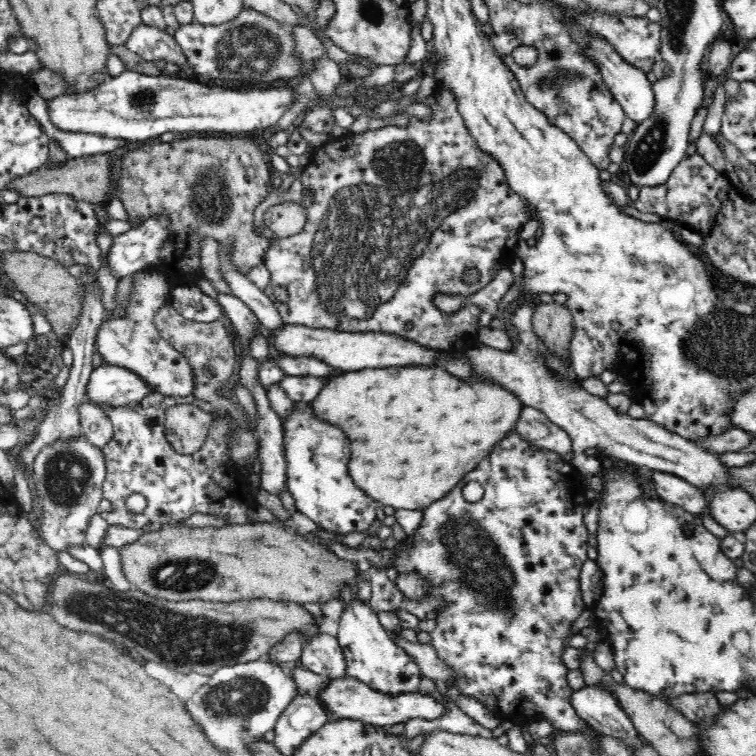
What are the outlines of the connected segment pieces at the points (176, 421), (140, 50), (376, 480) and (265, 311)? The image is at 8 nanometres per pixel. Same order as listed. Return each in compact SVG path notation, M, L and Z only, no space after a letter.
M176 404L164 412L164 434L172 450L182 456L196 455L210 432L212 417L196 404Z
M142 23L132 31L126 46L144 60L150 60L150 62L164 60L168 64L178 66L178 71L186 72L193 80L201 81L199 74L195 74L193 67L195 64L189 63L183 46L180 46L174 34Z
M422 364L414 365L398 365L398 366L381 366L381 368L364 368L356 371L341 372L337 376L328 380L328 386L322 390L322 394L312 402L317 413L332 424L340 424L346 434L352 440L352 476L356 476L356 484L360 484L360 488L368 493L374 500L383 505L391 505L393 508L406 508L408 510L425 510L437 500L443 499L451 490L458 486L460 480L466 478L468 472L476 471L480 464L490 455L494 454L500 444L510 438L512 434L516 434L519 420L522 418L522 411L524 407L524 400L520 394L516 393L514 389L508 389L506 384L503 384L502 379L498 379L495 375L470 372L474 376L470 376L468 380L458 378L450 372L446 372L445 368L440 366L424 366Z
M221 254L220 258L233 294L254 311L254 314L260 319L265 333L280 332L280 330L286 329L286 323L273 299L247 276L238 275L236 271L232 271L232 267L228 267L228 261L224 259L224 255Z

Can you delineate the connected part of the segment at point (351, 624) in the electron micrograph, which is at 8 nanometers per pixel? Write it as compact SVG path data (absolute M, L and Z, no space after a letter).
M350 579L340 580L336 584L333 596L344 604L339 620L337 639L345 656L348 677L362 680L384 692L416 692L426 672L415 656L393 640L390 632L384 628L379 616L372 610L370 603L358 596L358 588Z

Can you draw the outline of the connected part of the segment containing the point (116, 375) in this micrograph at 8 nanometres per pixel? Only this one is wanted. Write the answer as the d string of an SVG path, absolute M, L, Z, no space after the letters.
M103 364L95 368L87 386L87 400L106 408L144 404L156 389L128 368Z

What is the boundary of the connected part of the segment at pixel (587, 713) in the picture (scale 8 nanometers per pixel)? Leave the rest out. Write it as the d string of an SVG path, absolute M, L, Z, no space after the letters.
M585 686L580 690L571 691L566 701L570 703L578 718L599 728L603 734L636 740L637 730L608 691Z

